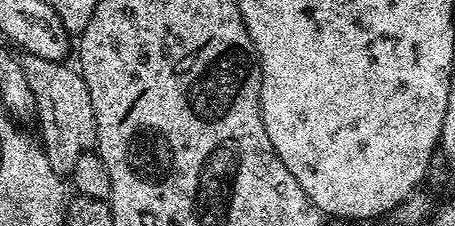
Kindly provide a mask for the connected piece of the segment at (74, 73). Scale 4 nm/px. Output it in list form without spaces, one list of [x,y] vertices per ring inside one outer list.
[[[24,54],[23,66],[27,83],[36,97],[35,121],[40,122],[39,141],[44,147],[50,168],[61,176],[71,175],[79,157],[89,153],[96,145],[96,121],[90,104],[90,92],[79,69],[68,67],[64,62],[42,60],[33,54]]]

